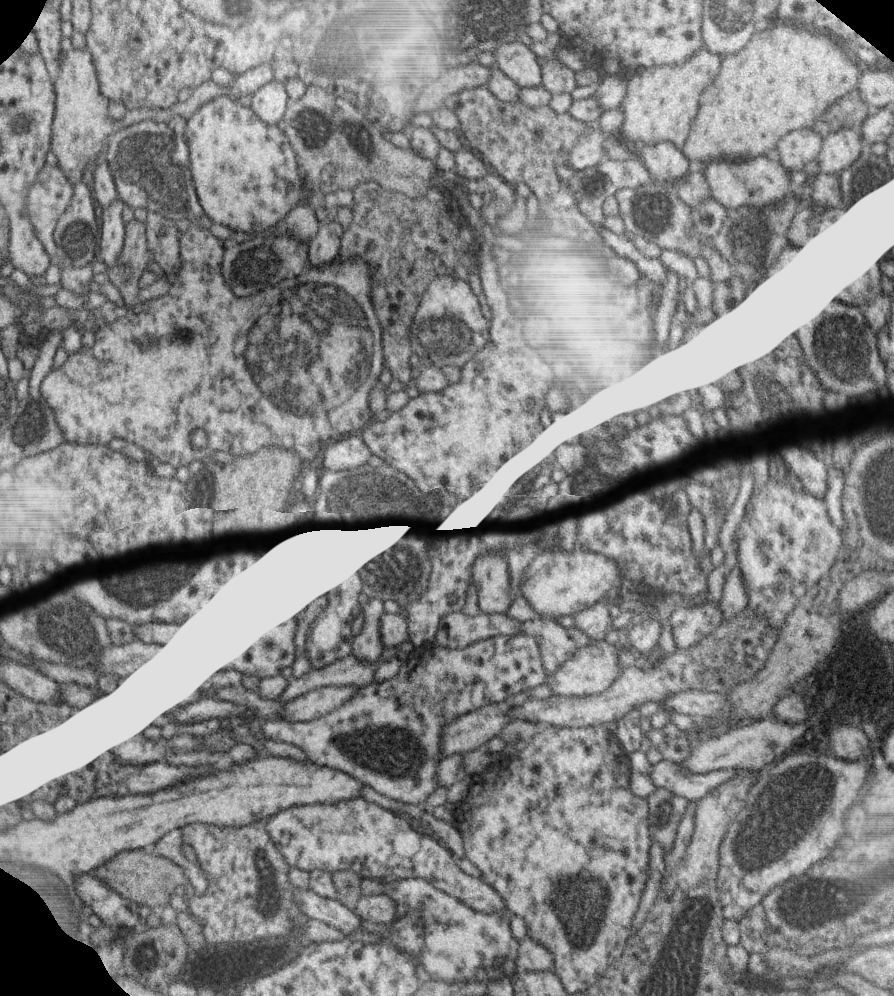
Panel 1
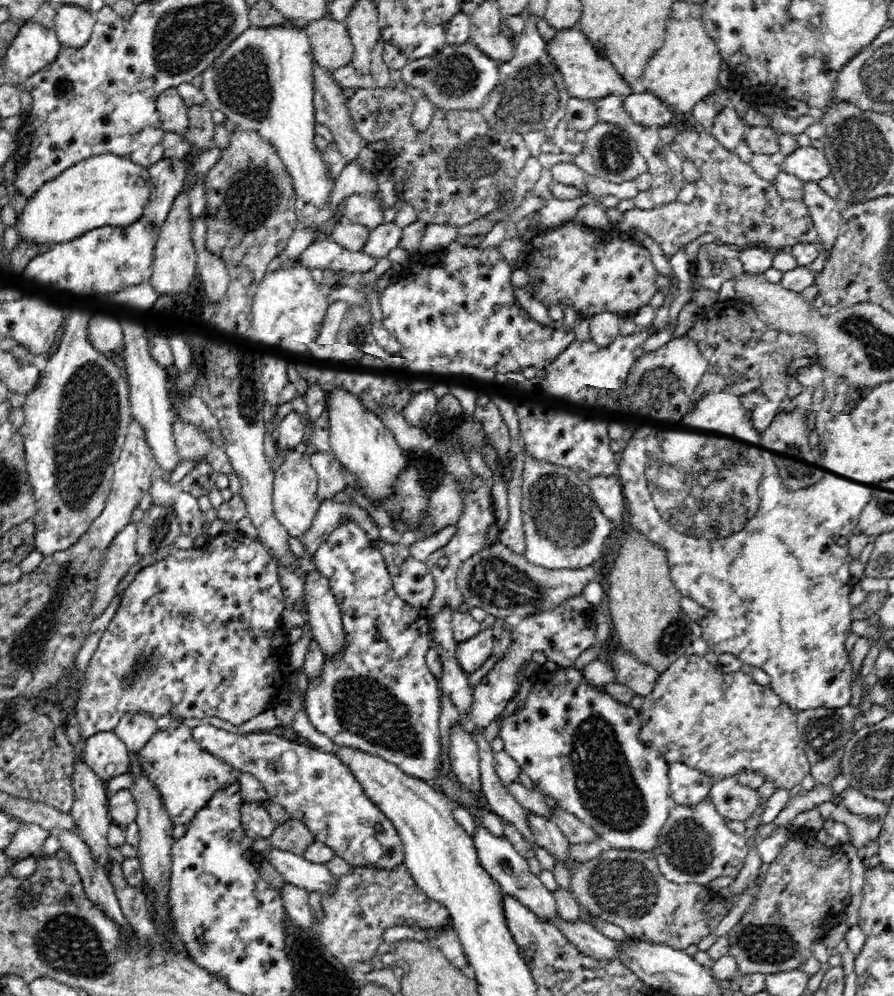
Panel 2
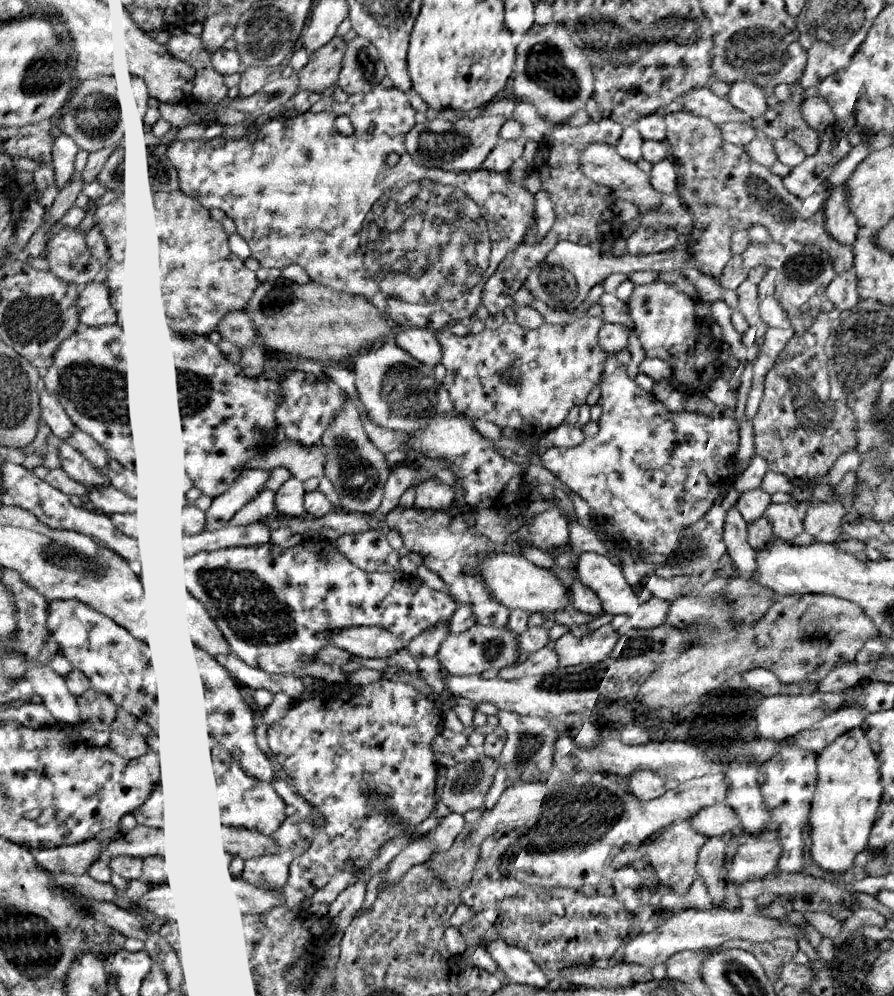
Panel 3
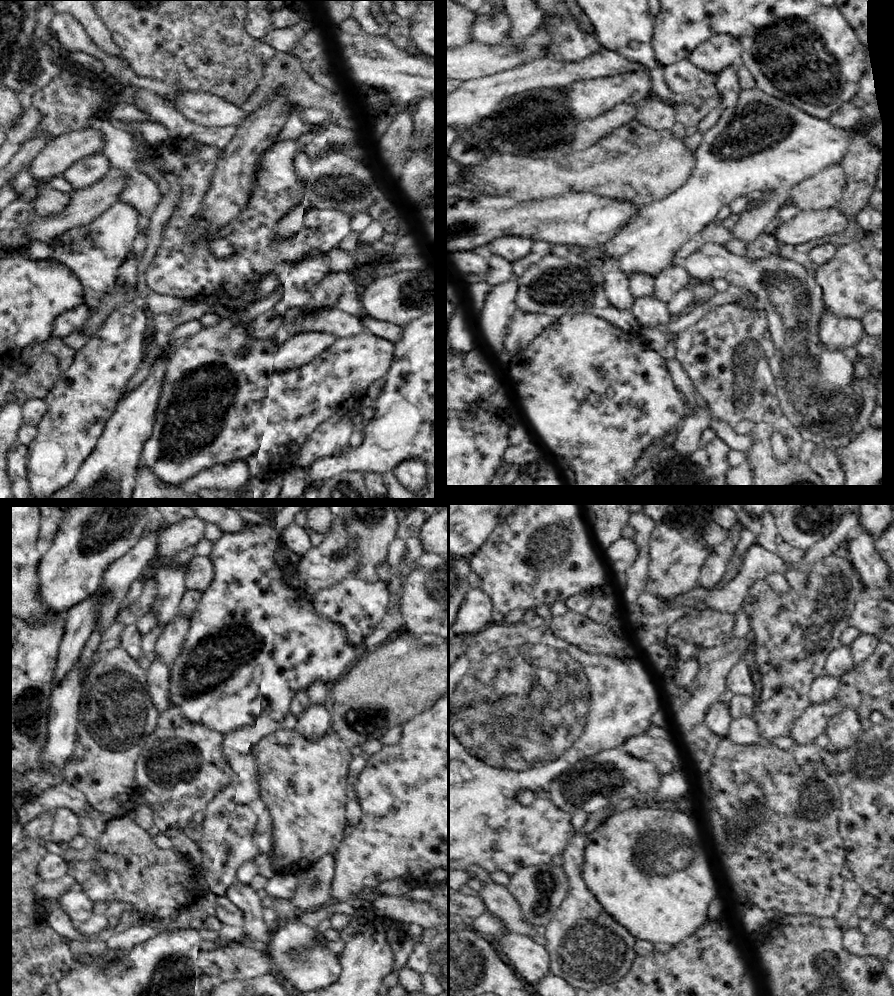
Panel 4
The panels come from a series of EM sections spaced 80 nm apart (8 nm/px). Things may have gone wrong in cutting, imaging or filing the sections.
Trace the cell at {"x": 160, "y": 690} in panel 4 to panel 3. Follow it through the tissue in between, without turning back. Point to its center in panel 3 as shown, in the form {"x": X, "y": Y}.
{"x": 58, "y": 422}

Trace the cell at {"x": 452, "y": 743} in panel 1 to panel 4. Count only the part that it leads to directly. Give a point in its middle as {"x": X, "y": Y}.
{"x": 300, "y": 350}

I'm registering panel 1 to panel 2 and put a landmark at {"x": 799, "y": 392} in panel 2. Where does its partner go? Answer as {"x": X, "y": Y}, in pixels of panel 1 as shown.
{"x": 343, "y": 217}

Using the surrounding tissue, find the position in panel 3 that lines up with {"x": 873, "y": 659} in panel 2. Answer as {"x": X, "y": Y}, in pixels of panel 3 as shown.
{"x": 208, "y": 105}

